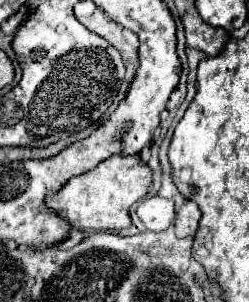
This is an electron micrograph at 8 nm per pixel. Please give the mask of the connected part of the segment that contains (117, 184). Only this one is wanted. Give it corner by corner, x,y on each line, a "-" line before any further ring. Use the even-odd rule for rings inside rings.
110,156
94,170
76,176
60,192
46,196
48,208
66,218
74,228
82,230
122,230
130,228
130,206
148,194
152,170
140,162
140,156

